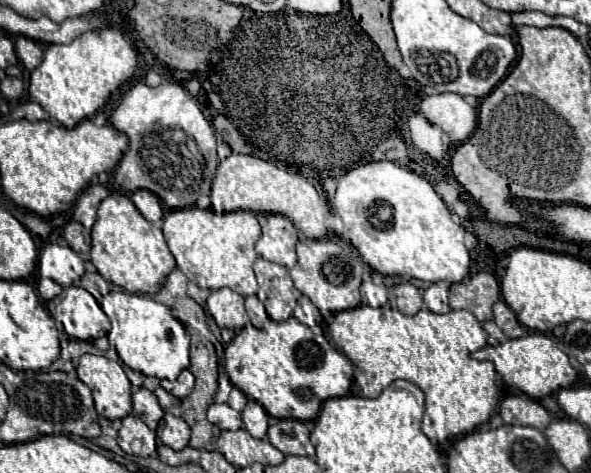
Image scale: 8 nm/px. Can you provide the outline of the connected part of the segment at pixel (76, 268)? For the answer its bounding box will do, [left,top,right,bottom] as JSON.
[38,245,84,287]

